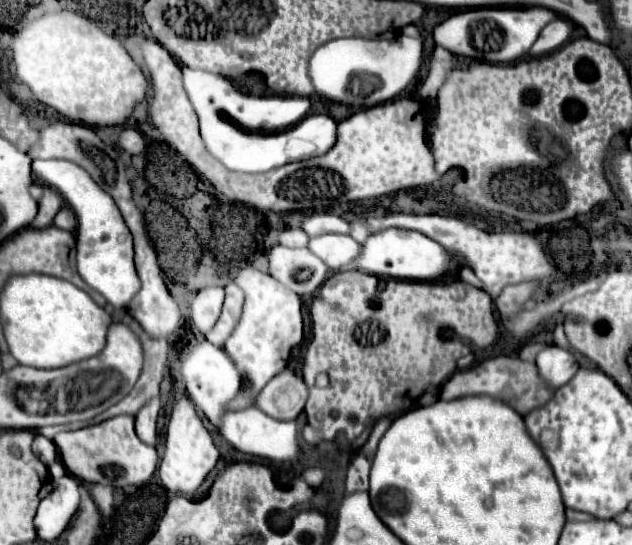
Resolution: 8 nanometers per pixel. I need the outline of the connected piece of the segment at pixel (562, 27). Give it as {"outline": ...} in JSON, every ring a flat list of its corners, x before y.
{"outline":[[558,18,554,22,550,22,538,36,538,40,534,42,534,46,530,48,530,56,542,56,542,54,548,54,556,48,560,48,568,38,570,38,570,32,572,32,572,26]]}

